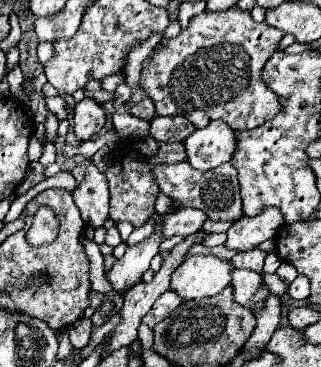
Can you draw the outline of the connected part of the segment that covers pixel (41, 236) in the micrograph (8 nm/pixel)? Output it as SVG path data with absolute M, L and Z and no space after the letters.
M38 207L38 211L34 213L34 219L32 219L32 227L26 233L26 241L32 247L40 247L40 245L56 241L58 231L60 231L60 223L58 223L54 209Z

